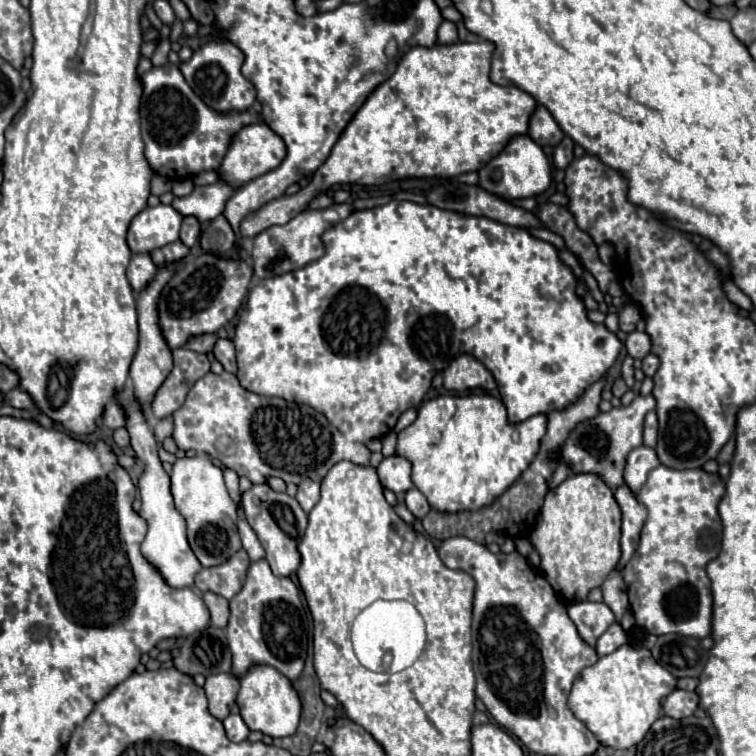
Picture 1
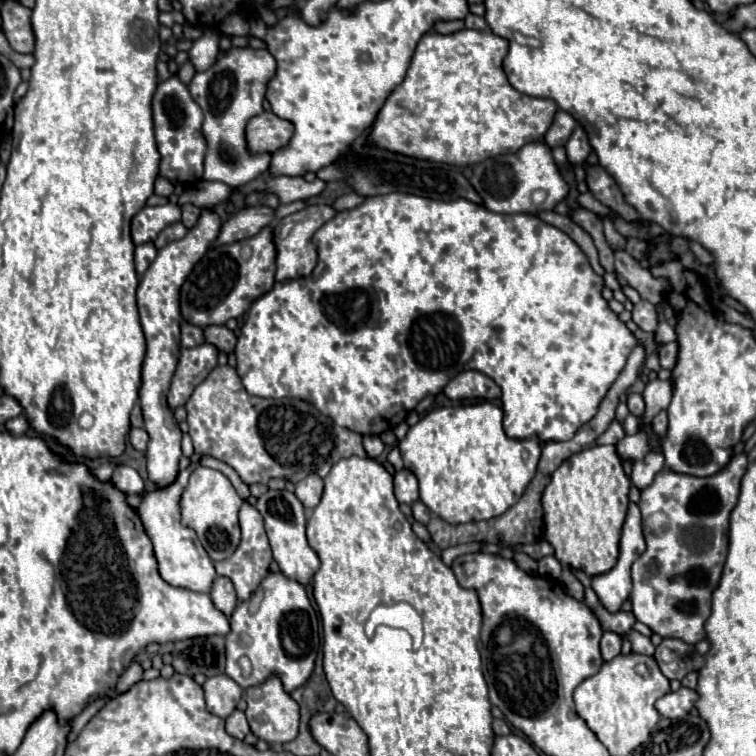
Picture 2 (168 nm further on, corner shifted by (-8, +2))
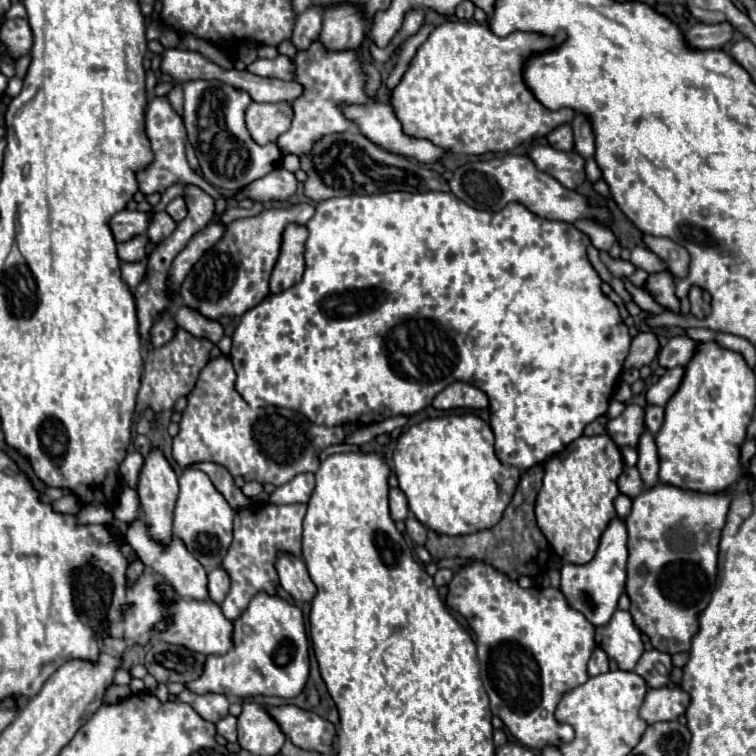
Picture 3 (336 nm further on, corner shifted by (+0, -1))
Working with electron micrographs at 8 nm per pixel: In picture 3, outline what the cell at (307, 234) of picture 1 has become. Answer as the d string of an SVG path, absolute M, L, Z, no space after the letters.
M290 222L282 234L282 248L278 262L270 276L270 292L282 292L302 280L304 274L304 240L308 228Z

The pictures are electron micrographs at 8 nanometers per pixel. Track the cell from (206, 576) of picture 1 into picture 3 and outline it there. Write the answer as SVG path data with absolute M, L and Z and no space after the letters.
M254 504L252 508L236 510L234 514L234 540L222 560L222 568L228 572L232 580L232 588L222 602L222 612L228 620L236 620L244 610L250 598L264 590L276 594L276 570L274 560L280 550L290 554L300 554L300 538L302 538L302 520L306 514L306 504Z

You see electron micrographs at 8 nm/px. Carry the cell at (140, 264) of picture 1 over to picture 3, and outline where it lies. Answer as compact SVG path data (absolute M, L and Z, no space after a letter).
M136 236L126 244L118 244L118 258L122 262L140 262L146 258L146 236Z

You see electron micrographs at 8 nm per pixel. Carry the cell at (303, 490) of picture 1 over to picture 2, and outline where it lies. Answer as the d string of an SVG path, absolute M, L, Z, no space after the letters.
M310 473L310 477L306 477L306 479L296 483L294 495L300 499L304 509L310 511L310 509L314 509L318 505L320 497L322 497L322 489L324 489L322 477L318 477L316 473Z

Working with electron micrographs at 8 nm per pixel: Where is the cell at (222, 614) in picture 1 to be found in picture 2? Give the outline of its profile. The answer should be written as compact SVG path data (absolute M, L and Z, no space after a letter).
M216 577L214 585L212 585L212 591L210 591L210 597L214 601L214 605L224 613L224 615L232 615L238 599L236 599L236 591L234 591L234 585L228 577Z

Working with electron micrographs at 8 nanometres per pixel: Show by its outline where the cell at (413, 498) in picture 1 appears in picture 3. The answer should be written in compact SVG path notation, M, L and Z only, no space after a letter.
M408 516L406 518L406 532L408 532L408 536L416 542L416 544L424 544L424 540L426 540L426 528L416 520L416 516Z

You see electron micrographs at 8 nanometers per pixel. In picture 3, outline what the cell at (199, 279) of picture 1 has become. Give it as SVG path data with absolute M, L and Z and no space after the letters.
M298 204L292 208L270 208L258 216L230 222L222 240L194 264L182 282L178 290L180 304L210 320L218 320L220 316L242 316L246 310L254 308L254 304L260 304L270 294L268 278L278 258L284 226L288 222L306 224L314 212L314 206Z

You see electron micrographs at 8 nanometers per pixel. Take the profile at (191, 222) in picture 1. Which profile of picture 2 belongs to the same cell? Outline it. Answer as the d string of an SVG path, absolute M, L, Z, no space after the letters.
M182 205L182 223L190 229L196 221L198 221L198 217L200 217L200 207L196 207L196 205Z

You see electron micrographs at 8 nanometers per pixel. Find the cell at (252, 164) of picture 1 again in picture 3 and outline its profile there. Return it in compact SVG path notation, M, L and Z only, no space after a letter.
M252 102L246 108L246 126L252 140L260 146L276 142L280 134L290 128L290 106L288 104L258 104Z

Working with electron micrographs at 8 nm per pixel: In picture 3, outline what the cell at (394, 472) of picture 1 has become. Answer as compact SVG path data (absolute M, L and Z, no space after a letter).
M390 488L390 514L394 520L406 520L408 516L406 494L400 488Z

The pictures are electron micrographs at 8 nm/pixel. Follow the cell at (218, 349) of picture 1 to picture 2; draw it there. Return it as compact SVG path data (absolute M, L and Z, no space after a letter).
M208 325L204 329L204 337L208 343L216 345L224 353L234 351L234 347L236 347L236 335L226 325Z

